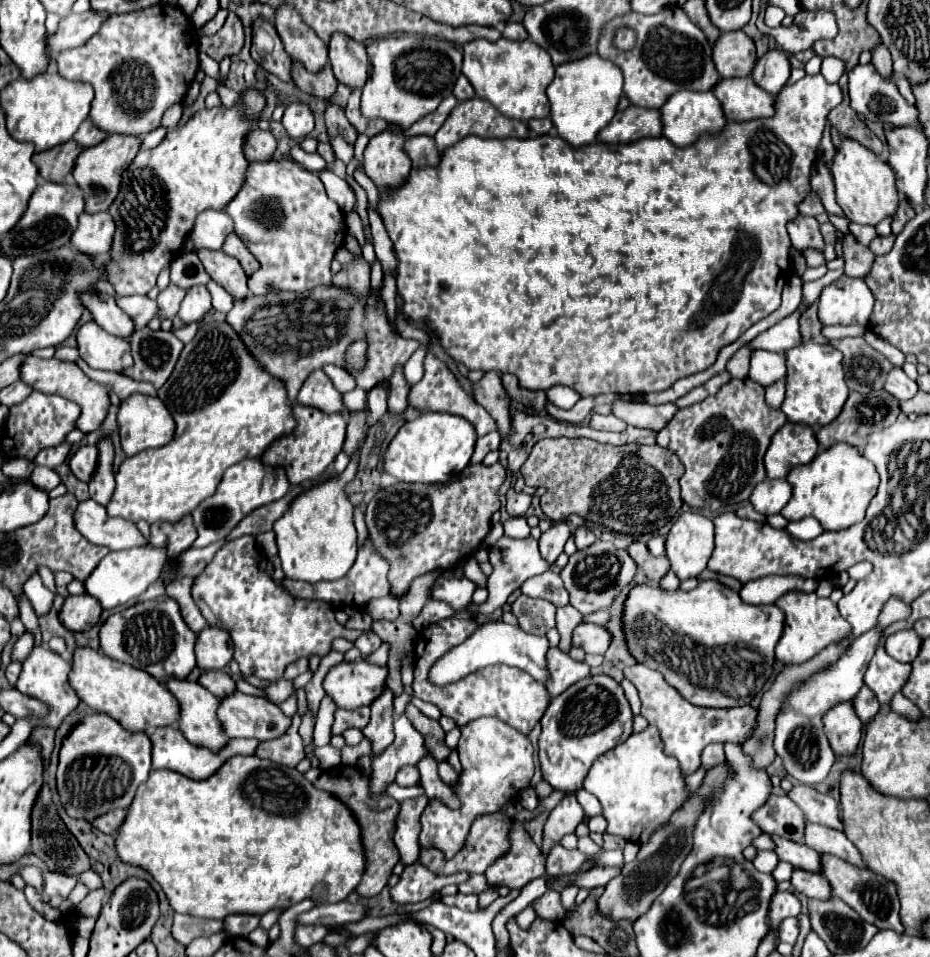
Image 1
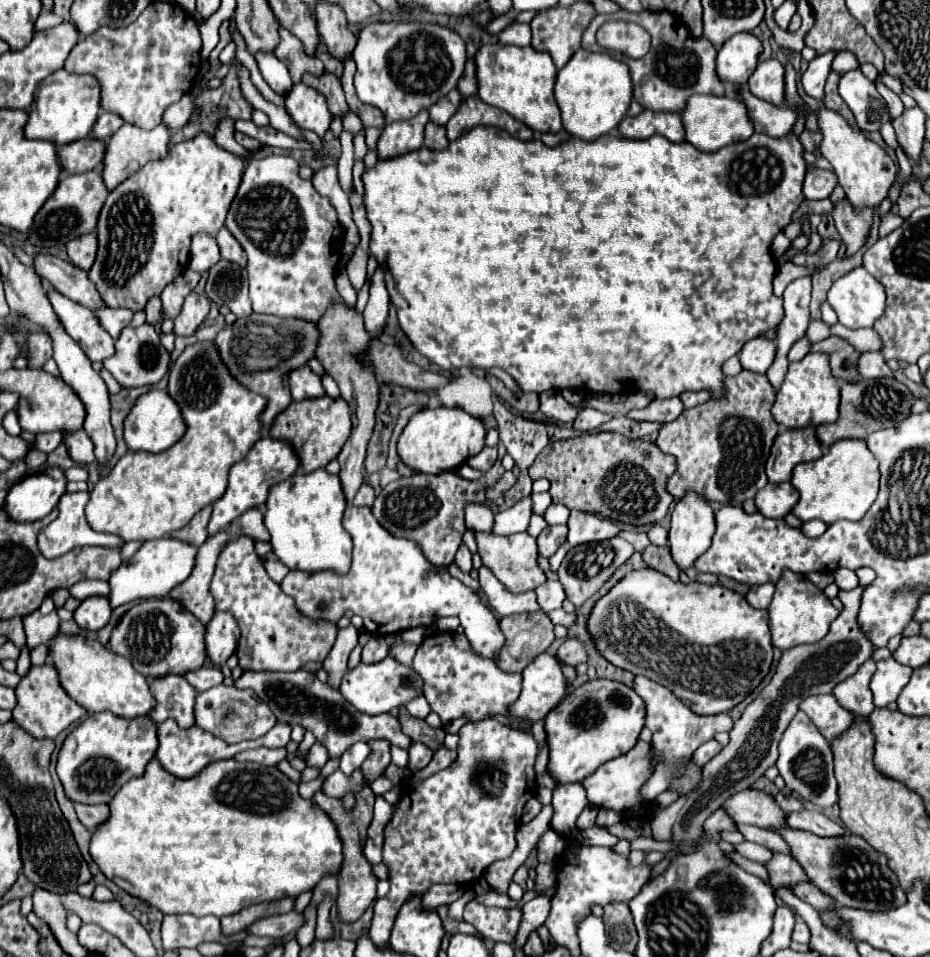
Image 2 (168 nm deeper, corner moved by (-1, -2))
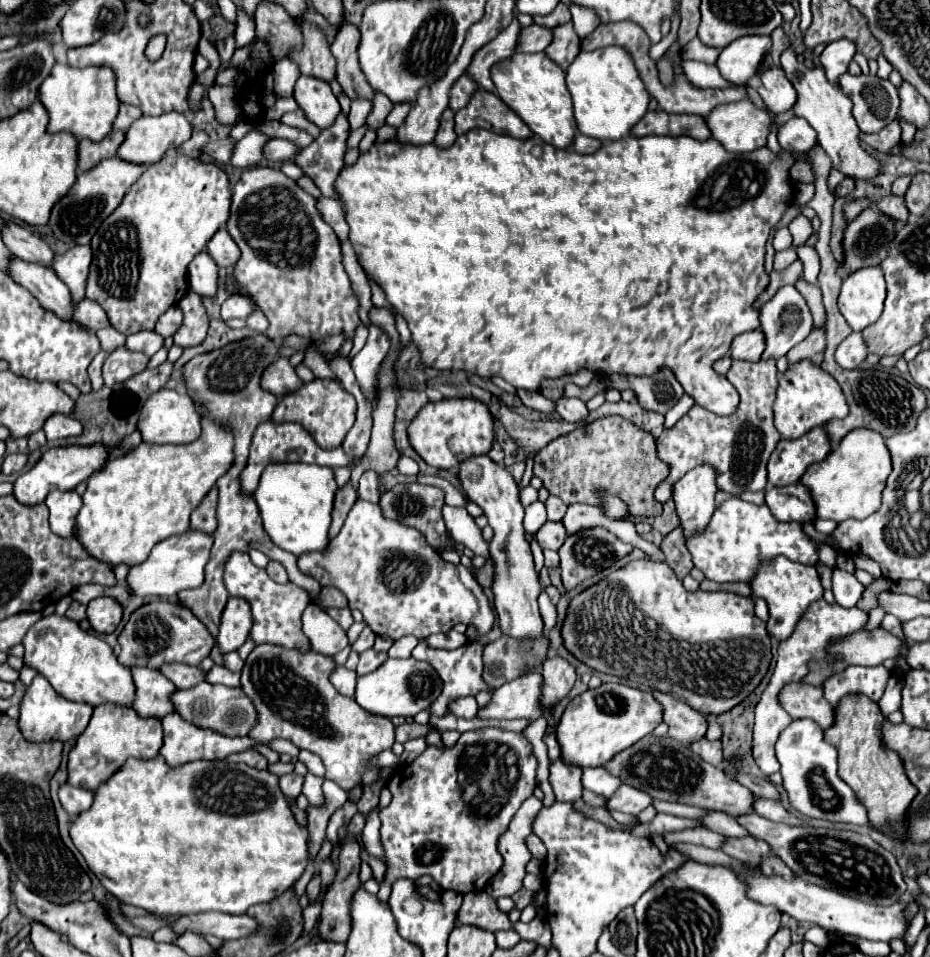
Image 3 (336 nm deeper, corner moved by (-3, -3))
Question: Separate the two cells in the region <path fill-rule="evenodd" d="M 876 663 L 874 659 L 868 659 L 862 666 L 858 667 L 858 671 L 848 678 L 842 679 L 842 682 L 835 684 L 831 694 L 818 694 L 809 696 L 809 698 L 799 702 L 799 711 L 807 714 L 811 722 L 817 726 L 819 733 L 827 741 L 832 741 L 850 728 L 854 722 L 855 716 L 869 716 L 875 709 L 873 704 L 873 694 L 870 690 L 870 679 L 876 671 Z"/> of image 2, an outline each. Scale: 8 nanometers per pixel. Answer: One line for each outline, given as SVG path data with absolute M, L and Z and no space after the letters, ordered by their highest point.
M868 659L858 667L854 675L842 679L831 690L832 697L838 701L839 706L855 716L869 716L875 709L869 684L876 671L876 663L874 659Z
M818 694L801 700L799 711L807 714L827 741L832 741L850 728L855 714L839 706L832 694Z

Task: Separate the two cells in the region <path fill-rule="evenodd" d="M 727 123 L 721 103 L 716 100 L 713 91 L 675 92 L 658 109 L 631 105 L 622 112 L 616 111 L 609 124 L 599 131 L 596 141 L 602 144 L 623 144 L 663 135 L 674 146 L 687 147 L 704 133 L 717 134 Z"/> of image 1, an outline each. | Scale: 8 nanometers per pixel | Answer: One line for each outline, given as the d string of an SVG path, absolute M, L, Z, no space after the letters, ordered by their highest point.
M713 91L675 92L658 108L661 113L662 135L677 147L687 147L704 133L717 134L728 123Z
M628 106L622 112L616 111L609 124L599 131L596 141L602 144L623 144L641 138L658 138L662 136L660 116L658 109Z

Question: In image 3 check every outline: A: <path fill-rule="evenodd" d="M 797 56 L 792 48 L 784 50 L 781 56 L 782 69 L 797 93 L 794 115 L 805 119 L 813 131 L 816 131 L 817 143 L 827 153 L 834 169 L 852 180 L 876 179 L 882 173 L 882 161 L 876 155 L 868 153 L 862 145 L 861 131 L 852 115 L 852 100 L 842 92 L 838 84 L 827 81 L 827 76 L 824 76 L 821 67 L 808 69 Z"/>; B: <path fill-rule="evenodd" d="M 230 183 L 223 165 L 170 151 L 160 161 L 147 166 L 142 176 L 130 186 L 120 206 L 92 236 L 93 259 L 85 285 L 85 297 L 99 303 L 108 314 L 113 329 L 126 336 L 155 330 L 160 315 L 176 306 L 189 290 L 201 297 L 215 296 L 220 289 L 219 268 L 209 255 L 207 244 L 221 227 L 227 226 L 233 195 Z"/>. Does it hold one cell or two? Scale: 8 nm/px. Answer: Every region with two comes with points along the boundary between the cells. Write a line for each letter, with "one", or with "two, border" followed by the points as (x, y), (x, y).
A: one
B: two, border (206, 250), (203, 249), (187, 265), (186, 282), (189, 289)

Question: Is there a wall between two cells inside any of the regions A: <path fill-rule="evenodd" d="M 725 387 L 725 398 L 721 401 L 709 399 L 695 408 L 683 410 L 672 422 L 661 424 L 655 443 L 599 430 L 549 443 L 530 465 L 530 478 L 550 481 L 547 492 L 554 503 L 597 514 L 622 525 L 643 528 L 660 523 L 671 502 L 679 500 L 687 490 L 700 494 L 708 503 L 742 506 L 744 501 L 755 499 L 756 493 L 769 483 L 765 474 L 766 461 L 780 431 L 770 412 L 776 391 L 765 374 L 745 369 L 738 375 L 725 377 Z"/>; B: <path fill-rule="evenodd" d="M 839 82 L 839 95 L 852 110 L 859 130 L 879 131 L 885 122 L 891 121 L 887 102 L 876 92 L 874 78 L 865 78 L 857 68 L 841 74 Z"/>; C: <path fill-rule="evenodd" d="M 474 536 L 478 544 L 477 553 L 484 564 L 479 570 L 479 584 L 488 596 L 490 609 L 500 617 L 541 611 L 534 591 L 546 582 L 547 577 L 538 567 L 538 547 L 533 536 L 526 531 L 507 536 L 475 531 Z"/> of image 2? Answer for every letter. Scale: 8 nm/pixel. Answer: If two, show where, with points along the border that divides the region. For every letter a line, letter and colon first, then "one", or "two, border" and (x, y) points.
A: two, border (655, 443), (675, 461), (675, 470), (665, 482), (665, 490), (674, 500)
B: one
C: two, border (484, 565), (510, 591), (517, 593), (531, 590), (533, 592)

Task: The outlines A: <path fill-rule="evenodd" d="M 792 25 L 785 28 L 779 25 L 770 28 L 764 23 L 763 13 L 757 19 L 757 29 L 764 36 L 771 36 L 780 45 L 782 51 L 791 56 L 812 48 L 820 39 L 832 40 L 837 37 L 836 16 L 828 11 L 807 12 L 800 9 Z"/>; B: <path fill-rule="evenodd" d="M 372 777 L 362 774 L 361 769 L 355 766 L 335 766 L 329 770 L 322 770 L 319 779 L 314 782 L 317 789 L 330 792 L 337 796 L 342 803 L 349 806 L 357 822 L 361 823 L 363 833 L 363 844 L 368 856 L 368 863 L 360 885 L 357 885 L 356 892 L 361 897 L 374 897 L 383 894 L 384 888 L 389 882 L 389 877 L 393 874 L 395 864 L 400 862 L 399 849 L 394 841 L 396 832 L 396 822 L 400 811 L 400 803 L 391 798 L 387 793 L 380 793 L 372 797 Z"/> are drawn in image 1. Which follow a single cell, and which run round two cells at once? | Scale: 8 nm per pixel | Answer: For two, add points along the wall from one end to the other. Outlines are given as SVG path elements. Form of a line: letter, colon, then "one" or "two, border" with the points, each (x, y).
A: one
B: one

